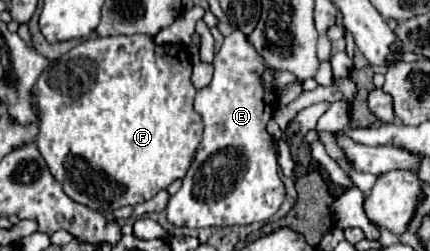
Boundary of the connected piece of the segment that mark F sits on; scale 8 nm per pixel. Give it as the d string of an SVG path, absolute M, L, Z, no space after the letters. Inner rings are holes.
M108 36L108 38L96 38L96 40L86 40L62 58L54 60L48 68L40 74L38 78L38 108L40 108L40 140L36 140L36 146L50 166L52 176L62 184L64 192L84 204L90 206L92 210L102 210L102 212L112 212L122 206L134 206L140 202L150 200L156 196L160 190L168 188L176 178L182 178L186 170L190 168L190 162L194 158L194 152L202 140L202 120L200 114L194 112L192 100L196 96L196 88L190 82L190 56L186 46L176 44L176 46L158 46L150 36Z

